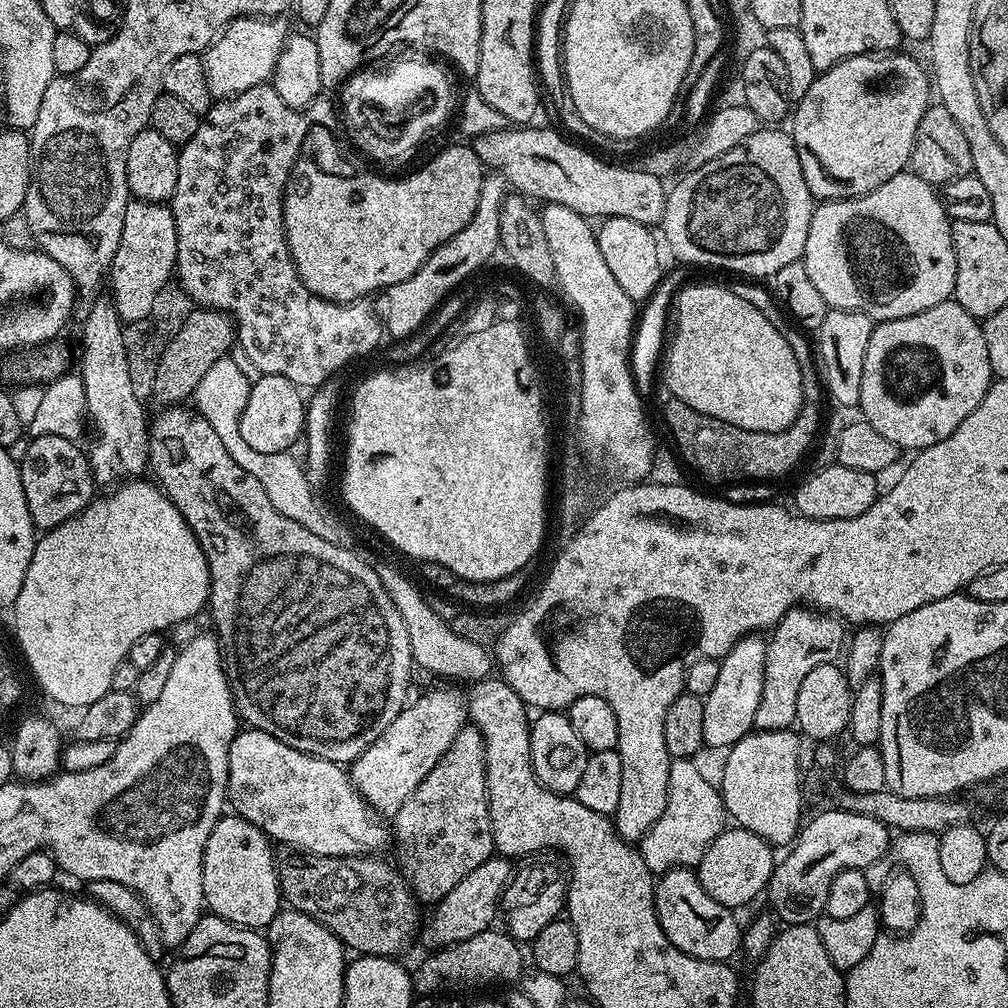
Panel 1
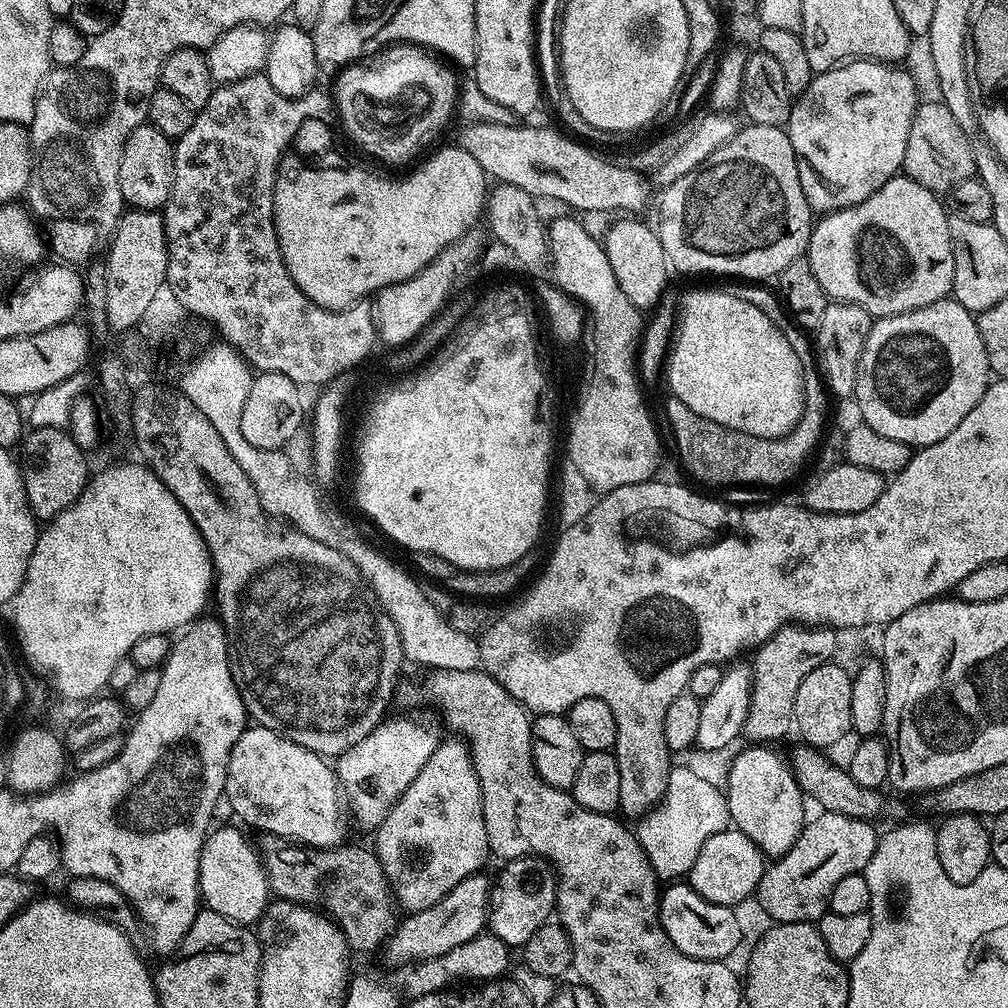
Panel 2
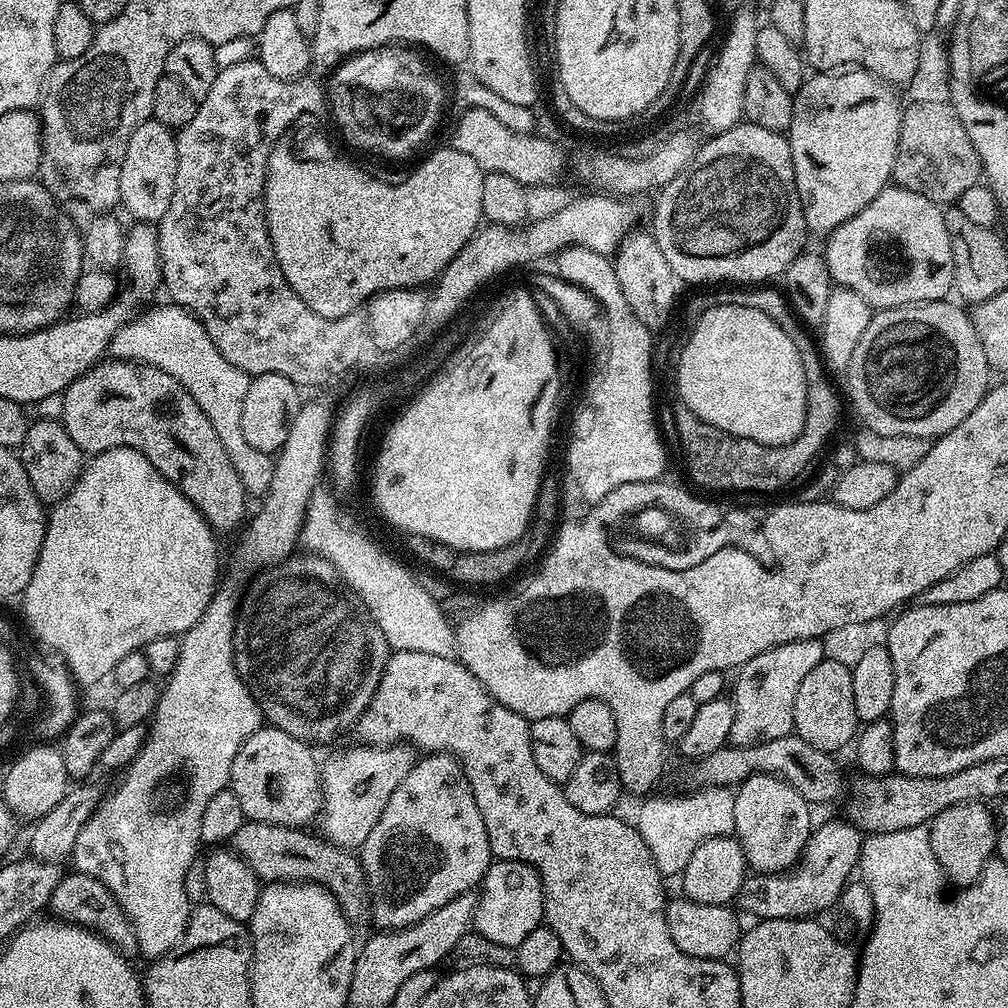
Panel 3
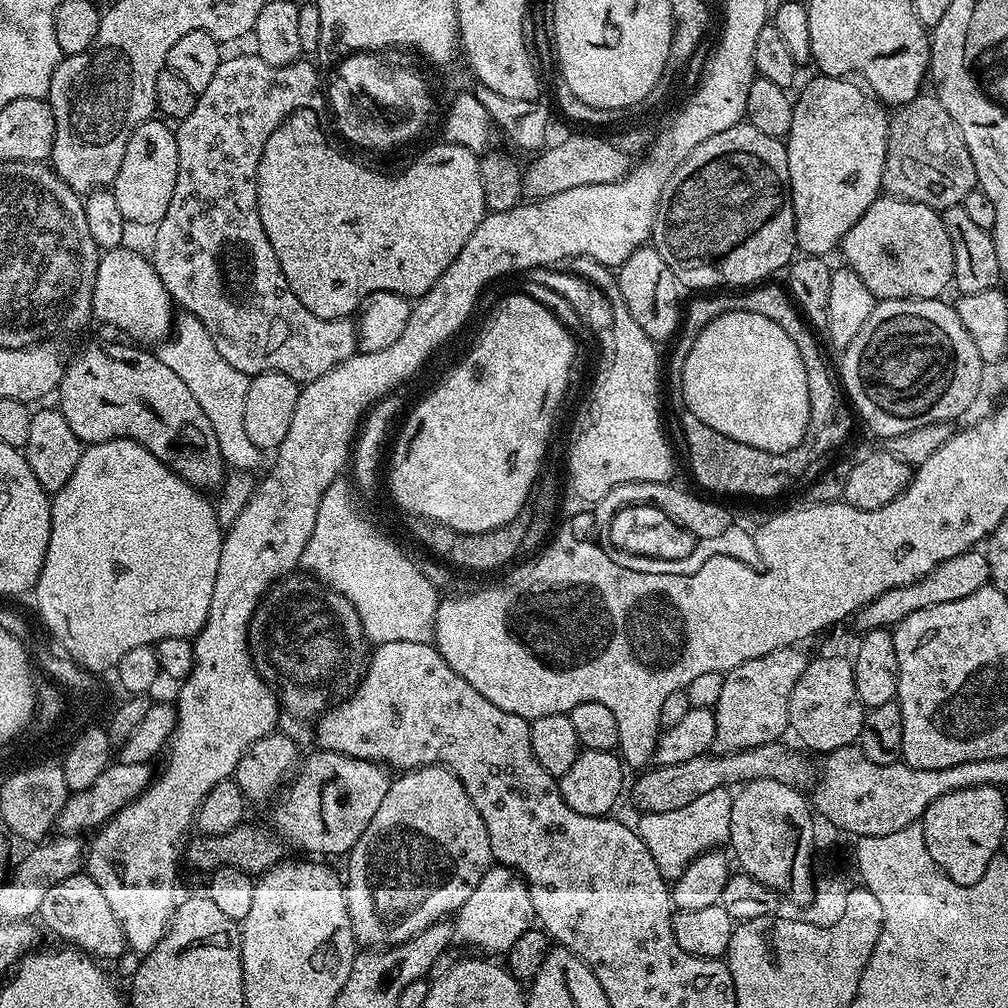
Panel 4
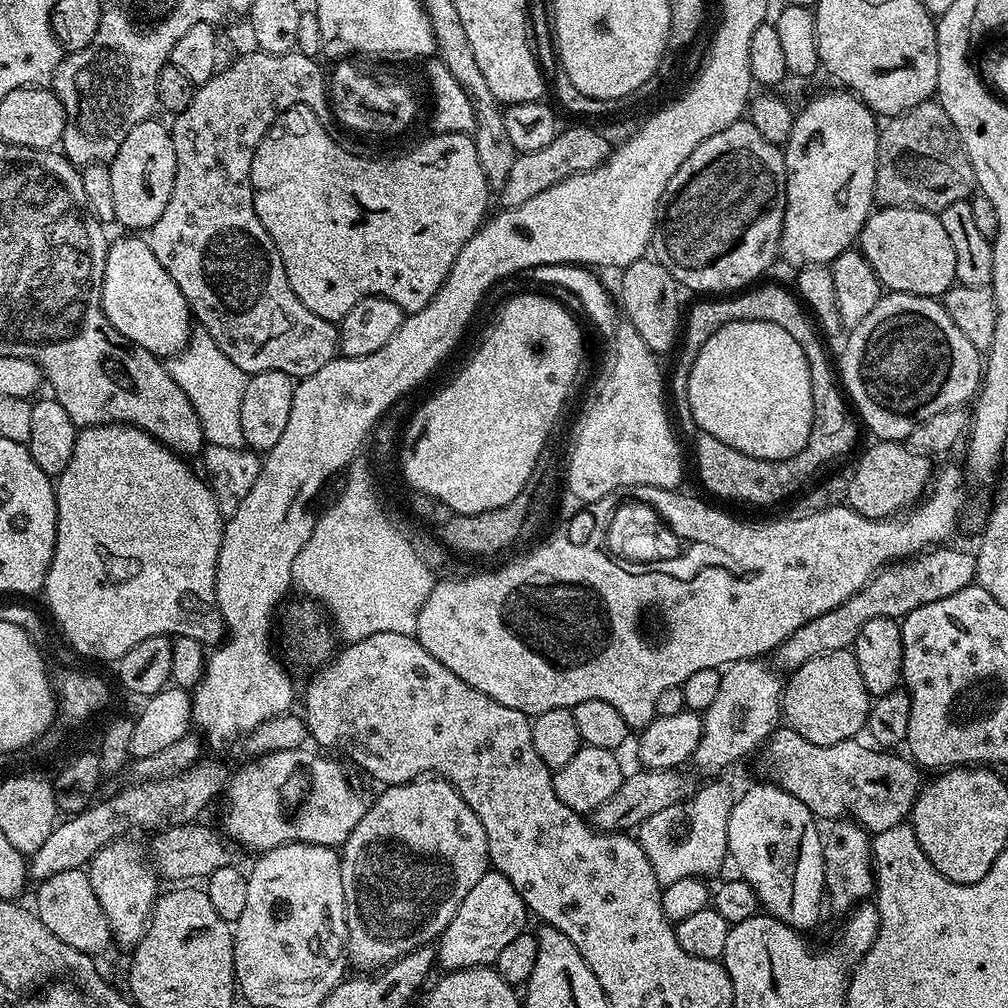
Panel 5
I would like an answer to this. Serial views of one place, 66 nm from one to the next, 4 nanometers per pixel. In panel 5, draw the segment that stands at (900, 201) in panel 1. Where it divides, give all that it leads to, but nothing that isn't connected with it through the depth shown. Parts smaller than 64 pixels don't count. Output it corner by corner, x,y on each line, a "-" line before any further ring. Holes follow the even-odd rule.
877,207
860,232
858,251
870,262
888,292
940,298
957,283
954,245
935,212
921,208

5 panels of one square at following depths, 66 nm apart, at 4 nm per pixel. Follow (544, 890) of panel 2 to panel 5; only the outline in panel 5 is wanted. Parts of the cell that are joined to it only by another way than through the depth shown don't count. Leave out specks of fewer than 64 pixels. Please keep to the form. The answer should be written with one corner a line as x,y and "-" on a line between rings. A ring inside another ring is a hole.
495,870
488,871
485,876
478,878
474,890
466,894
462,906
458,906
458,914
446,926
446,930
438,937
438,947
436,948
436,959
439,967
444,967
448,972
457,972
463,968
483,968
495,965
498,954
502,954
502,949
506,947
513,938
518,938
518,934
525,931
524,924
530,920
528,907
524,905
524,899
514,890
514,886
506,877

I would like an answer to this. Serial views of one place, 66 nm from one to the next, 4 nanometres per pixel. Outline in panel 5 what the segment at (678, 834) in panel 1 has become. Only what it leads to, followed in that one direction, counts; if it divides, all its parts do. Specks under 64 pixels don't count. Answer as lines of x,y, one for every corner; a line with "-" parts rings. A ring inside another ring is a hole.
708,782
700,793
697,791
691,797
687,805
687,808
689,807
688,840
652,840
651,827
644,826
639,829
638,839
644,845
644,853
650,858
661,885
678,878
690,878
691,876
708,878
711,872
716,872
723,866
724,860
726,864
728,815
734,803
734,792
732,796
730,785
716,783
720,782

